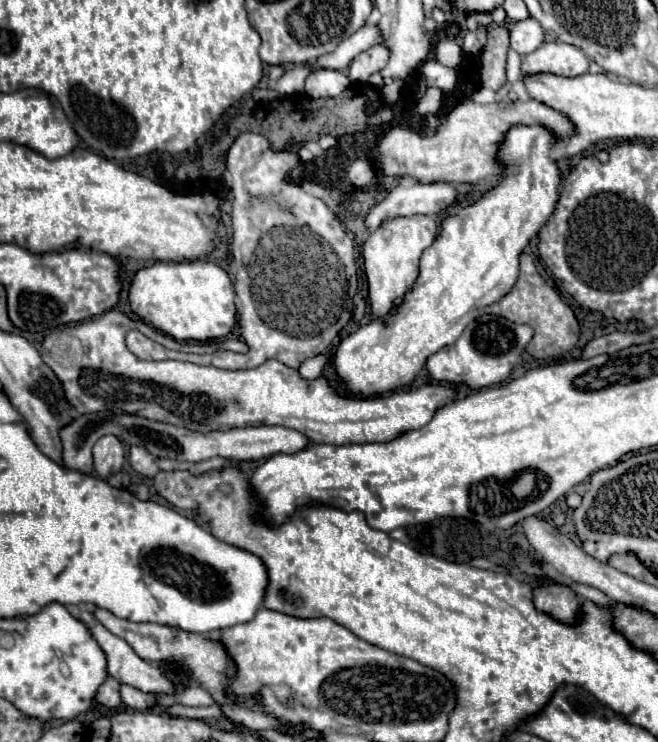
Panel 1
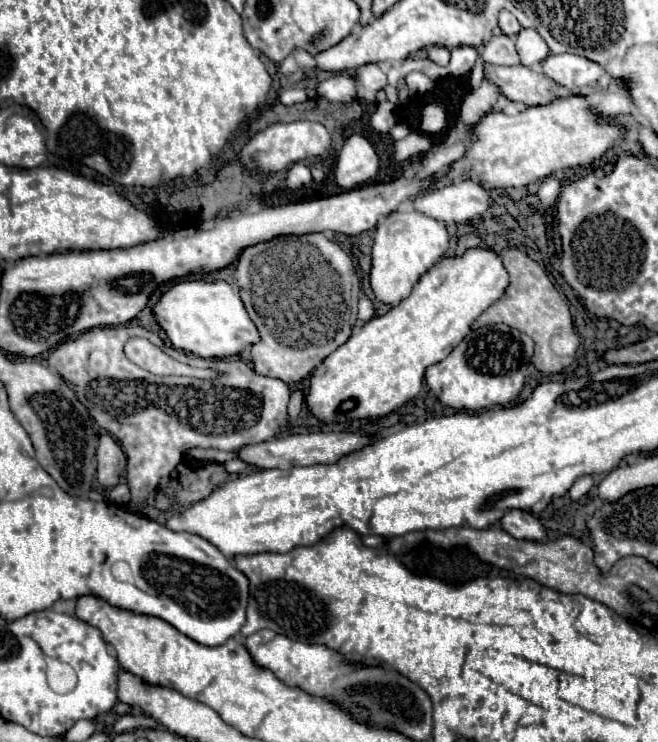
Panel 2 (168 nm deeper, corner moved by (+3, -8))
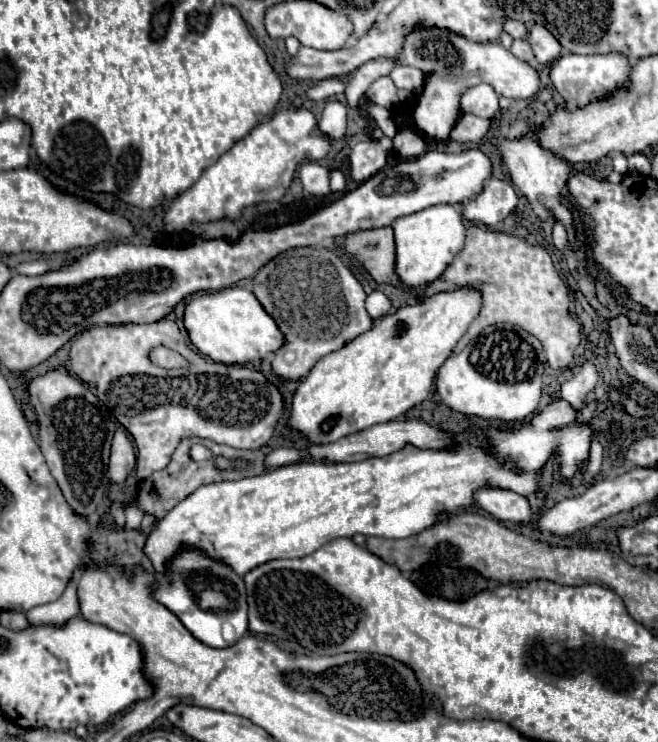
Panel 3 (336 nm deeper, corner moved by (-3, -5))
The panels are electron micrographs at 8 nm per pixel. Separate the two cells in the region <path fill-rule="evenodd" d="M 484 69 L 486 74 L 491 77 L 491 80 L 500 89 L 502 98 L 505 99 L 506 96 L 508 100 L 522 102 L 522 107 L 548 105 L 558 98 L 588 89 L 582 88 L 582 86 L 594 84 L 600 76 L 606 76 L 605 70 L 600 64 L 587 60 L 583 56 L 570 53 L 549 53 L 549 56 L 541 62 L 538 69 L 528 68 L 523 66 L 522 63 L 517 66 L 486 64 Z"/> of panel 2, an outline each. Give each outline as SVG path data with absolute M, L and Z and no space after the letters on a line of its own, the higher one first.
M549 53L538 66L538 70L573 93L588 89L582 86L594 84L600 76L606 76L600 64L570 53Z
M522 63L517 66L486 64L484 69L486 74L491 77L491 80L493 80L498 86L498 89L500 89L502 98L505 99L506 96L508 100L522 102L522 107L544 106L558 98L573 95L573 92L562 87L561 84L557 84L540 70L528 68L527 66L523 66Z

